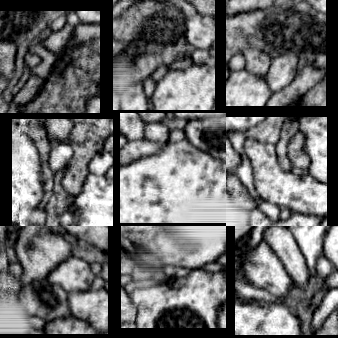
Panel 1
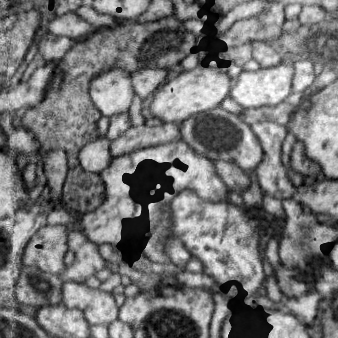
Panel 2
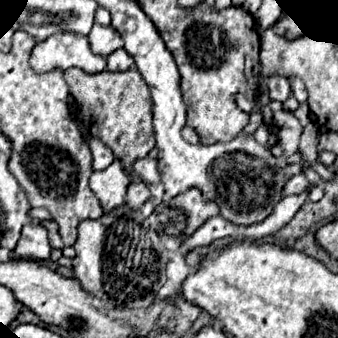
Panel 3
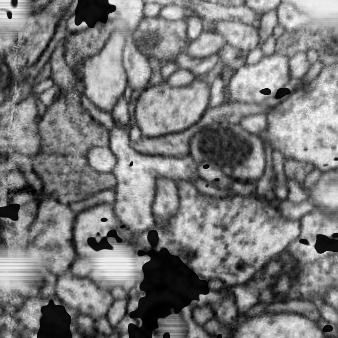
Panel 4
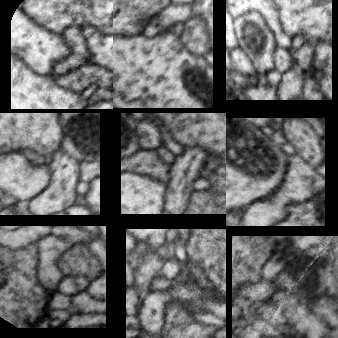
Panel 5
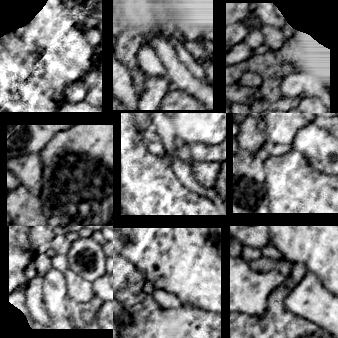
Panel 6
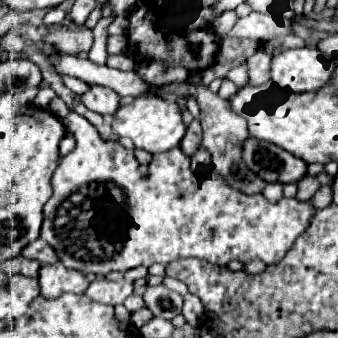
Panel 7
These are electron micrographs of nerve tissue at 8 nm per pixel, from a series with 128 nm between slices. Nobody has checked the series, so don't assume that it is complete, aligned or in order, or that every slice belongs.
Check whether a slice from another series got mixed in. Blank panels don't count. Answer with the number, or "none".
3

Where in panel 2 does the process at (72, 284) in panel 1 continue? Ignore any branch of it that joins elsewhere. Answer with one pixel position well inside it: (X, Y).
(88, 262)

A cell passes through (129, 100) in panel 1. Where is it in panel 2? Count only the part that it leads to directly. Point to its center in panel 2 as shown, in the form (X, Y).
(146, 81)

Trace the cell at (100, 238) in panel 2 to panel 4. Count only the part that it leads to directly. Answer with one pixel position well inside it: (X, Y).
(137, 172)

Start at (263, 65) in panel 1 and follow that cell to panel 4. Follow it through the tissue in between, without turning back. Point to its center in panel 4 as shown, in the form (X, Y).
(245, 38)

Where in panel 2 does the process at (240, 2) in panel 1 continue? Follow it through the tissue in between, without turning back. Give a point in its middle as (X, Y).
(269, 26)

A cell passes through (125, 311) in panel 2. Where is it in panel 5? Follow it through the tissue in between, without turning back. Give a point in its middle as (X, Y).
(256, 37)

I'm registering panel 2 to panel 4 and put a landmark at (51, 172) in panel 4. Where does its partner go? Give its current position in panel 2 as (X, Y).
(53, 176)

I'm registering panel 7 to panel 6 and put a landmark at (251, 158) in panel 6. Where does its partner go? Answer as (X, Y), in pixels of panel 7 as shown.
(232, 122)

